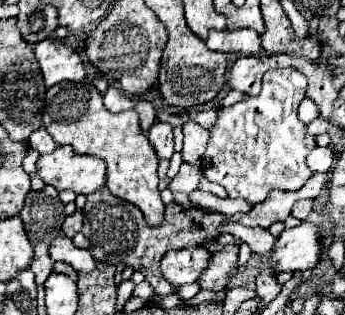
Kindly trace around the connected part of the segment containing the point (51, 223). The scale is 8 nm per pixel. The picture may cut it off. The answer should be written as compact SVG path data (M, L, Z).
M44 187L42 191L30 191L26 195L24 207L18 215L34 247L34 259L30 263L30 269L36 275L36 285L42 285L48 273L52 273L54 261L48 253L48 247L62 227L64 205L58 199L58 191L54 187Z

